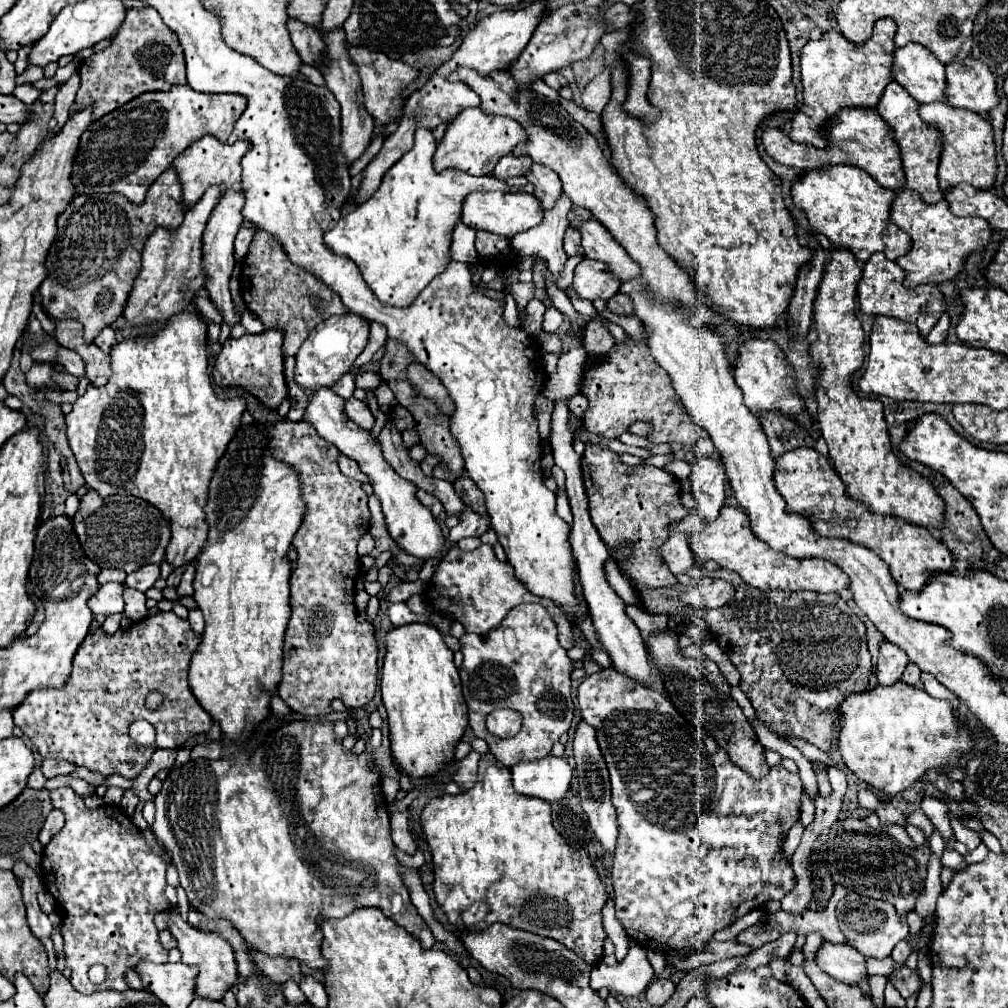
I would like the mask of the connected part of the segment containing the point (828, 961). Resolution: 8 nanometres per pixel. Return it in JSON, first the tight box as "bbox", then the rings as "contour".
{"bbox":[814,942,866,986],"contour":[[[822,942],[820,950],[816,950],[814,962],[820,966],[820,970],[850,986],[856,986],[860,978],[866,976],[864,956],[848,944]]]}

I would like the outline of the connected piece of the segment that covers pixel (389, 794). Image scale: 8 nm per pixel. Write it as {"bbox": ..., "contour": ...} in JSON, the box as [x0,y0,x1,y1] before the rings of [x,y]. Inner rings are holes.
{"bbox":[381,777,400,804],"contour":[[[386,777],[381,780],[382,793],[388,804],[395,802],[397,792],[400,790],[399,781]]]}

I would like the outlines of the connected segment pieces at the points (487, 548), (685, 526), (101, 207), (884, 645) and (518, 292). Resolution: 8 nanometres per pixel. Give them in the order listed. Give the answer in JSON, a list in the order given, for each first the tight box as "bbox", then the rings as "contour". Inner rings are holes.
[{"bbox":[424,544,576,648],"contour":[[[482,544],[480,548],[476,548],[472,552],[464,552],[458,546],[454,546],[448,552],[448,556],[440,562],[440,566],[434,572],[430,584],[432,584],[432,586],[428,586],[430,590],[424,590],[424,598],[432,604],[434,612],[448,614],[452,620],[464,624],[466,632],[486,634],[492,628],[500,626],[502,618],[514,606],[532,602],[532,604],[542,604],[544,608],[548,608],[548,614],[556,622],[560,644],[564,648],[576,646],[576,640],[574,640],[574,634],[572,634],[572,624],[568,622],[564,610],[560,606],[556,606],[554,602],[546,600],[546,598],[530,594],[526,590],[526,586],[514,576],[514,568],[508,562],[500,562],[496,558],[490,544]]]},{"bbox":[668,506,848,592],"contour":[[[722,506],[720,516],[712,522],[704,522],[698,514],[688,514],[686,518],[668,526],[674,532],[686,532],[690,548],[694,552],[696,564],[706,564],[708,560],[718,562],[722,568],[738,572],[750,586],[762,590],[814,590],[814,592],[842,592],[848,588],[848,576],[832,562],[792,558],[772,550],[766,542],[760,542],[752,530],[748,516],[742,508]]]},{"bbox":[40,168,184,342],"contour":[[[168,168],[160,178],[150,186],[144,204],[136,206],[128,202],[120,194],[92,194],[92,196],[74,196],[66,210],[58,216],[58,234],[54,240],[54,252],[48,252],[46,268],[48,276],[40,286],[42,306],[48,318],[64,320],[72,318],[82,322],[84,340],[92,342],[104,326],[110,326],[124,312],[124,302],[128,302],[128,294],[132,290],[132,282],[140,272],[140,254],[144,250],[146,238],[152,236],[156,226],[180,226],[180,218],[184,218],[182,210],[182,194],[180,182],[176,180],[176,172]]]},{"bbox":[876,640,908,686],"contour":[[[888,640],[880,642],[880,656],[878,656],[878,666],[876,666],[880,684],[890,686],[898,682],[906,664],[908,664],[908,656],[898,646],[892,646],[892,642]]]},{"bbox":[508,282,534,310],"contour":[[[520,282],[514,288],[510,288],[508,292],[514,296],[518,310],[524,310],[524,306],[534,298],[534,284],[532,282],[528,282],[528,284],[522,284]]]}]

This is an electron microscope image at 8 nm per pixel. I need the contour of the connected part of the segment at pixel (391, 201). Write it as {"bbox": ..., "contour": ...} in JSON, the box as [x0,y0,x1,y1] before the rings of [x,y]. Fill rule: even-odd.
{"bbox":[324,130,510,306],"contour":[[[416,130],[416,144],[382,178],[374,196],[356,206],[326,232],[324,240],[336,254],[348,256],[358,266],[364,282],[390,306],[408,306],[452,260],[452,230],[460,222],[462,202],[472,190],[510,190],[504,180],[470,176],[460,170],[442,174],[432,168],[436,142],[430,130]]]}

